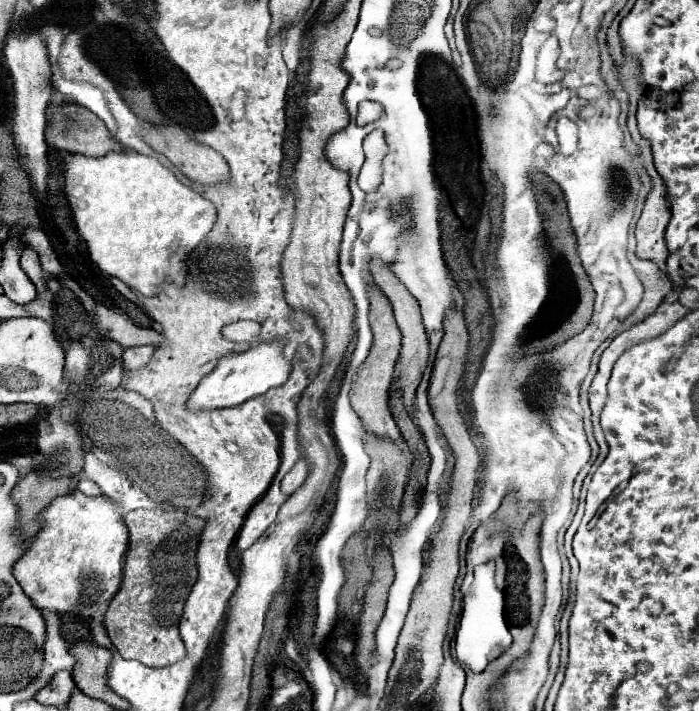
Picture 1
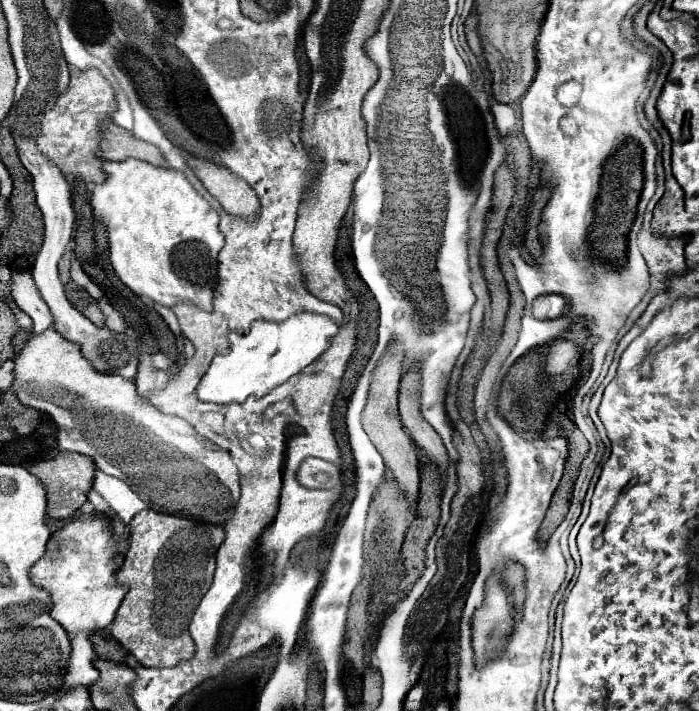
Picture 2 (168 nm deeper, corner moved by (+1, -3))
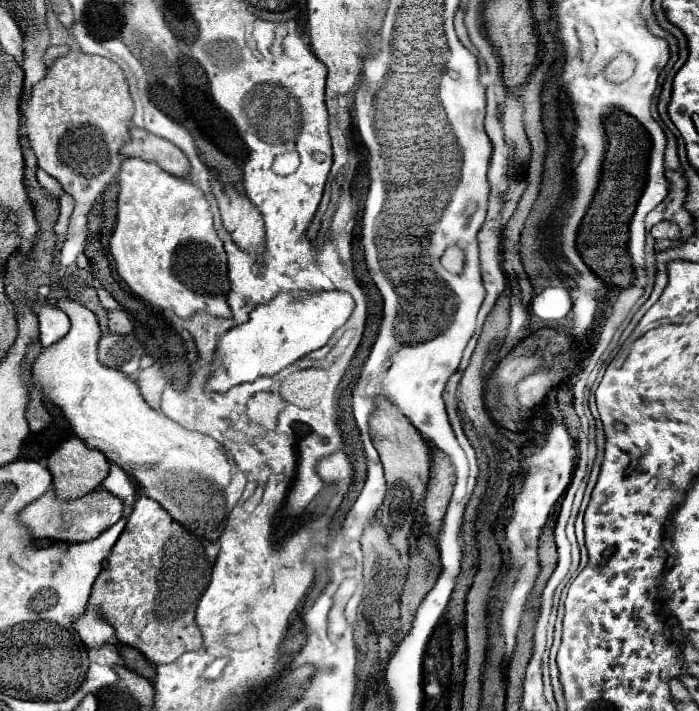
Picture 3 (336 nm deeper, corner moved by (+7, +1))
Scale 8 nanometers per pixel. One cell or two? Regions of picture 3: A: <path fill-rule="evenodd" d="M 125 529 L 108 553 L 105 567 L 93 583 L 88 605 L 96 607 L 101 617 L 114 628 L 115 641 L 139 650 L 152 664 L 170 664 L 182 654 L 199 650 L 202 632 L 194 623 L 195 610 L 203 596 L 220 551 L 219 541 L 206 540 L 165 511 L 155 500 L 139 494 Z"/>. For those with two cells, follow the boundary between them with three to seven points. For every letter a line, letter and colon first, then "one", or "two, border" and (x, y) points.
A: one

